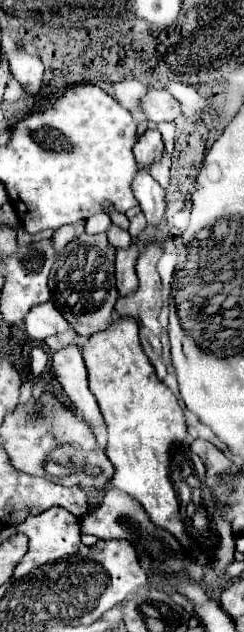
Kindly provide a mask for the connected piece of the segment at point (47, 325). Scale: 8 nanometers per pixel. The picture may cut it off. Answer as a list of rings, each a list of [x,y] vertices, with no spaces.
[[[52,302],[34,306],[24,318],[24,324],[26,324],[28,336],[36,340],[46,340],[48,336],[70,330],[70,324],[66,322],[66,318],[60,314],[60,310]]]

